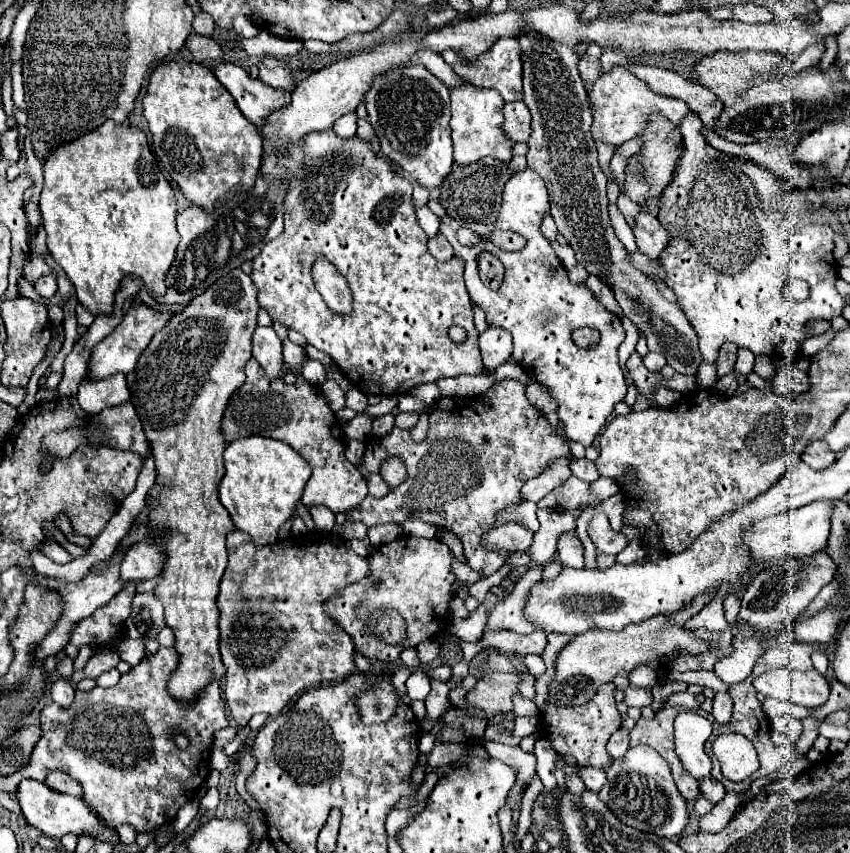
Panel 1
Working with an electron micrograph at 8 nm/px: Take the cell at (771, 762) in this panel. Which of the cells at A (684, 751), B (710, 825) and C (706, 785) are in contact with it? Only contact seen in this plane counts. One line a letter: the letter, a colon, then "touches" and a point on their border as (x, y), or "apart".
A: touches (704, 749)
B: touches (735, 792)
C: touches (720, 782)

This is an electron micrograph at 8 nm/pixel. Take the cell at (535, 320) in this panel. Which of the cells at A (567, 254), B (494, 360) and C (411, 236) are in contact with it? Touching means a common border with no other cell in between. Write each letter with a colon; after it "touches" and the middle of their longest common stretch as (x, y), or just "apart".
A: touches (558, 257)
B: touches (509, 333)
C: touches (463, 277)

